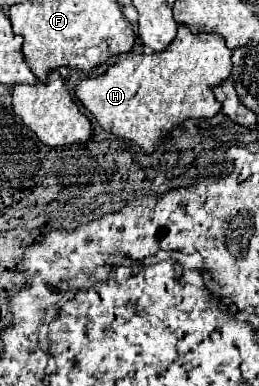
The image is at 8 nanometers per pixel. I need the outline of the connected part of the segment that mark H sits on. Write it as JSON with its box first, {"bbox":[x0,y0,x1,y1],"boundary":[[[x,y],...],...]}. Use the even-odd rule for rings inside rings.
{"bbox":[75,26,231,154],"boundary":[[[179,26],[175,40],[159,54],[131,54],[109,68],[107,74],[99,78],[87,78],[79,82],[75,96],[93,114],[93,118],[103,126],[103,130],[139,144],[145,154],[157,150],[163,138],[171,136],[173,128],[189,118],[213,118],[221,106],[213,96],[213,86],[223,84],[231,78],[231,50],[227,50],[223,38],[215,34],[191,34],[187,26]]]}

